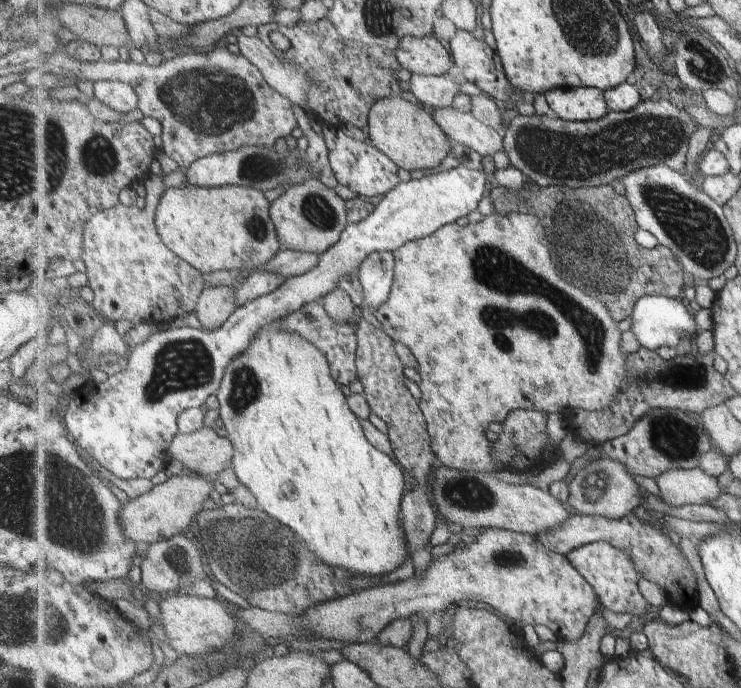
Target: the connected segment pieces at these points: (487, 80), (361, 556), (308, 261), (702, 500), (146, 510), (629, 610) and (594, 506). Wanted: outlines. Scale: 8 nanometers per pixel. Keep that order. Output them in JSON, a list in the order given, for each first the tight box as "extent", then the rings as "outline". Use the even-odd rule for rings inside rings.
[{"extent":[449,29,520,107],"outline":[[[458,29],[454,37],[449,40],[449,43],[453,62],[460,68],[468,82],[473,83],[483,92],[489,93],[493,98],[496,98],[501,105],[505,107],[513,105],[512,101],[507,100],[507,96],[509,96],[509,92],[512,94],[513,90],[516,90],[517,94],[520,94],[519,90],[515,89],[512,82],[507,78],[503,63],[501,62],[502,58],[499,54],[495,54],[495,52],[491,50],[491,46],[489,46],[484,39],[479,40],[479,38],[475,38],[475,36],[473,36],[473,34],[468,30]]]},{"extent":[217,323,407,578],"outline":[[[271,323],[262,328],[258,336],[245,354],[235,357],[227,367],[221,388],[217,394],[220,403],[220,424],[224,425],[227,436],[234,444],[234,455],[231,468],[234,469],[238,480],[251,494],[255,496],[258,506],[265,509],[271,516],[283,520],[289,528],[293,528],[305,542],[331,566],[347,566],[349,570],[361,576],[385,578],[388,572],[399,568],[407,556],[407,542],[402,525],[402,502],[404,499],[405,478],[398,460],[385,454],[374,445],[364,431],[362,420],[353,414],[349,408],[347,396],[341,388],[341,383],[334,377],[331,363],[326,354],[305,337],[287,330],[281,323]]]},{"extent":[261,250,320,278],"outline":[[[281,250],[261,270],[275,271],[285,278],[305,275],[320,263],[320,254],[312,252]]]},{"extent":[655,467,725,507],"outline":[[[699,467],[671,469],[659,475],[655,482],[662,494],[661,500],[673,507],[709,505],[725,494],[723,479],[708,475]]]},{"extent":[122,472,213,543],"outline":[[[188,472],[175,475],[157,485],[151,492],[130,499],[122,510],[122,528],[126,537],[135,542],[156,543],[185,532],[193,518],[198,518],[210,506],[209,494],[213,479]]]},{"extent":[567,541,649,616],"outline":[[[597,541],[576,548],[567,554],[573,566],[594,586],[600,605],[617,614],[645,616],[649,603],[639,590],[639,580],[643,578],[637,563],[625,550],[607,541]]]},{"extent":[566,456,644,519],"outline":[[[601,456],[585,467],[571,482],[570,497],[566,504],[574,513],[620,519],[639,511],[644,490],[628,466],[619,459]]]}]

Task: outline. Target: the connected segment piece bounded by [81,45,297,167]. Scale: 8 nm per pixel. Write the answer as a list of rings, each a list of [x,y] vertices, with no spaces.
[[[225,45],[208,52],[176,56],[159,65],[133,62],[109,62],[103,58],[85,64],[83,80],[103,81],[105,78],[129,83],[140,96],[138,108],[145,116],[158,120],[162,126],[162,148],[178,166],[190,167],[209,155],[242,149],[245,145],[273,146],[281,136],[289,136],[297,128],[297,114],[290,98],[284,97],[267,82],[262,70],[243,54],[233,54]]]

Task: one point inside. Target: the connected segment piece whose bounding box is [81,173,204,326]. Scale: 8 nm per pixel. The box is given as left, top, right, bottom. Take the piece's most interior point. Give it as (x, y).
(134, 275)

